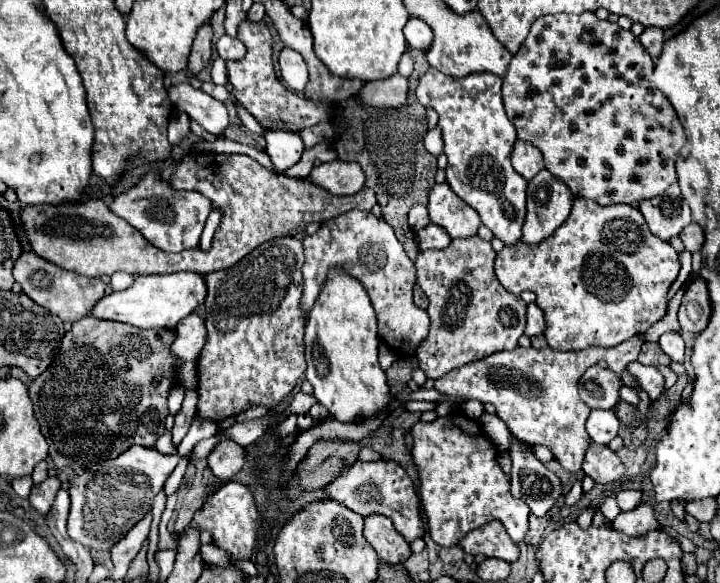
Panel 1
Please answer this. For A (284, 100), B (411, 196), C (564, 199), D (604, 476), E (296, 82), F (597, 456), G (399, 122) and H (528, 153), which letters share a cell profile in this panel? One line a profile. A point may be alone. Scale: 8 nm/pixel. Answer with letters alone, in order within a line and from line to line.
A
B G
C
D F
E
H

